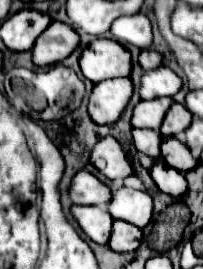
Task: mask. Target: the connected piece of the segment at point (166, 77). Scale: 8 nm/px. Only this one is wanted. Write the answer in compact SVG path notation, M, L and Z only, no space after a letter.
M159 66L155 70L147 70L141 76L141 100L153 100L159 96L173 96L181 88L181 78L169 70L167 66Z

